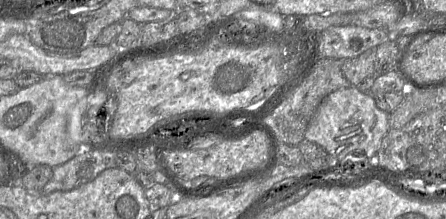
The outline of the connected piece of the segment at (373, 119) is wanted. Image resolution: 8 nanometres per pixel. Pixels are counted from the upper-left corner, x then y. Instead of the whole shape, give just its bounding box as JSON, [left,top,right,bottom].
[304,86,389,160]

